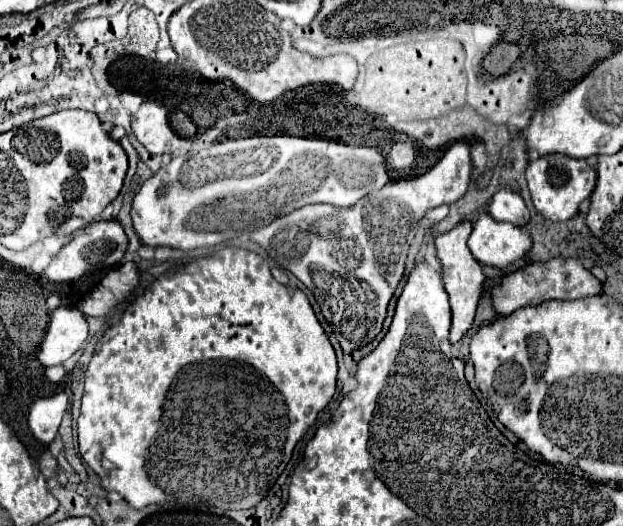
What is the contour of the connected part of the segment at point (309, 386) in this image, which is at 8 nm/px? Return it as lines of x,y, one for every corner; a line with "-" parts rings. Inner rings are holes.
225,247
209,257
203,257
203,259
197,259
193,263
187,263
185,269
181,271
167,271
163,273
161,277
157,277
157,281
145,289
145,293
141,297
137,297
125,311
123,311
123,317
119,319
117,325
111,325
105,335
101,337
101,345
99,345
99,351
91,357
91,363
85,371
85,393
83,393
83,403
81,403
81,415
79,415
79,421
77,421
77,431
79,431
79,453
83,457
83,461
101,477
101,485
103,489
107,491
117,491
125,501
129,501
135,509
143,509
151,503
163,503
163,501
185,501
185,503
213,503
213,507
219,507
219,509
251,509
253,505
257,505
259,501
263,501
263,497
267,495
269,487
275,483
275,479
281,475
281,471
285,469
285,465
289,463
291,459
291,453
293,453
293,447
297,445
297,441
305,435
305,431
315,423
317,419
317,413
323,411
327,407
327,403
331,401
331,397
335,395
335,381
337,381
337,359
335,359
335,349
331,347
321,323
317,321
311,305
309,305
309,299
307,295
301,291
301,289
291,289
289,285
281,285
273,279
271,271
269,271
269,265
265,263
265,259
255,253
255,251
247,251
247,249
239,249
239,247
-
103,459
107,459
111,463
111,469
105,471
103,469

